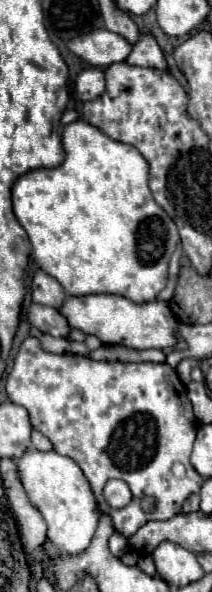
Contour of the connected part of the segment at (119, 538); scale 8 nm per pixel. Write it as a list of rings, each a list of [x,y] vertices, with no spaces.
[[[118,532],[112,534],[112,538],[110,538],[110,552],[114,556],[122,556],[124,550],[126,550],[126,538],[122,534],[118,534]]]

